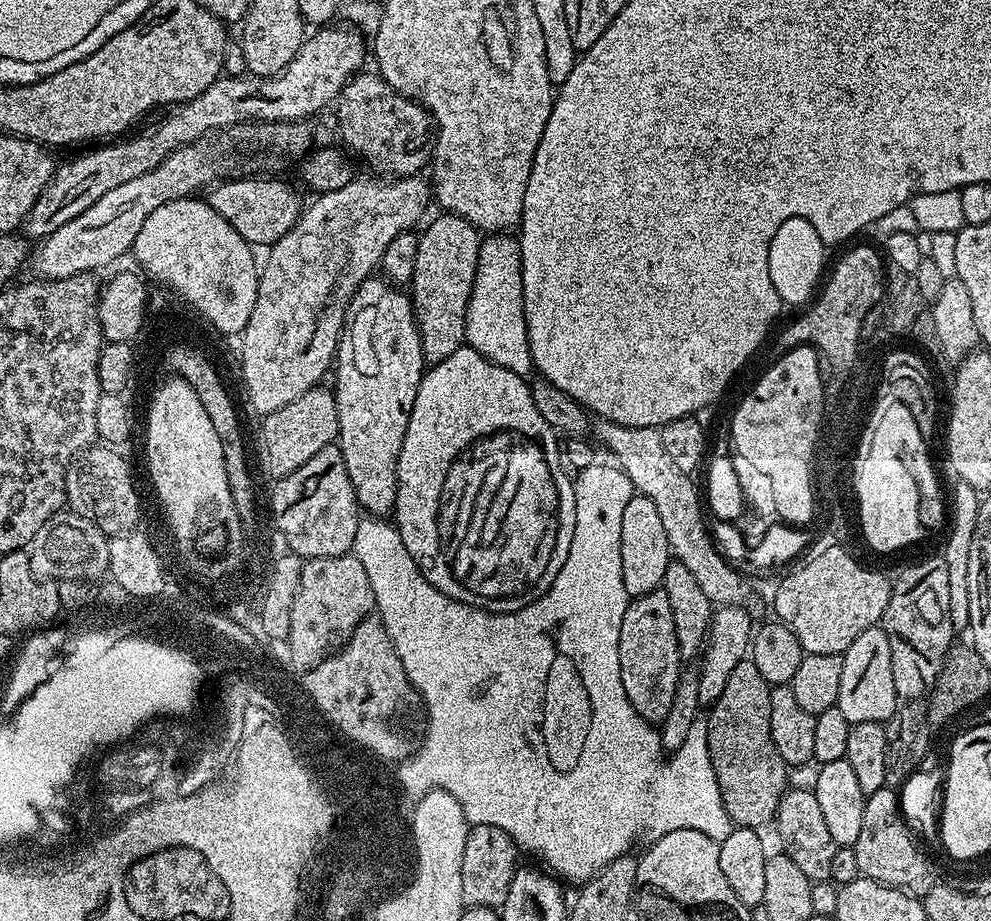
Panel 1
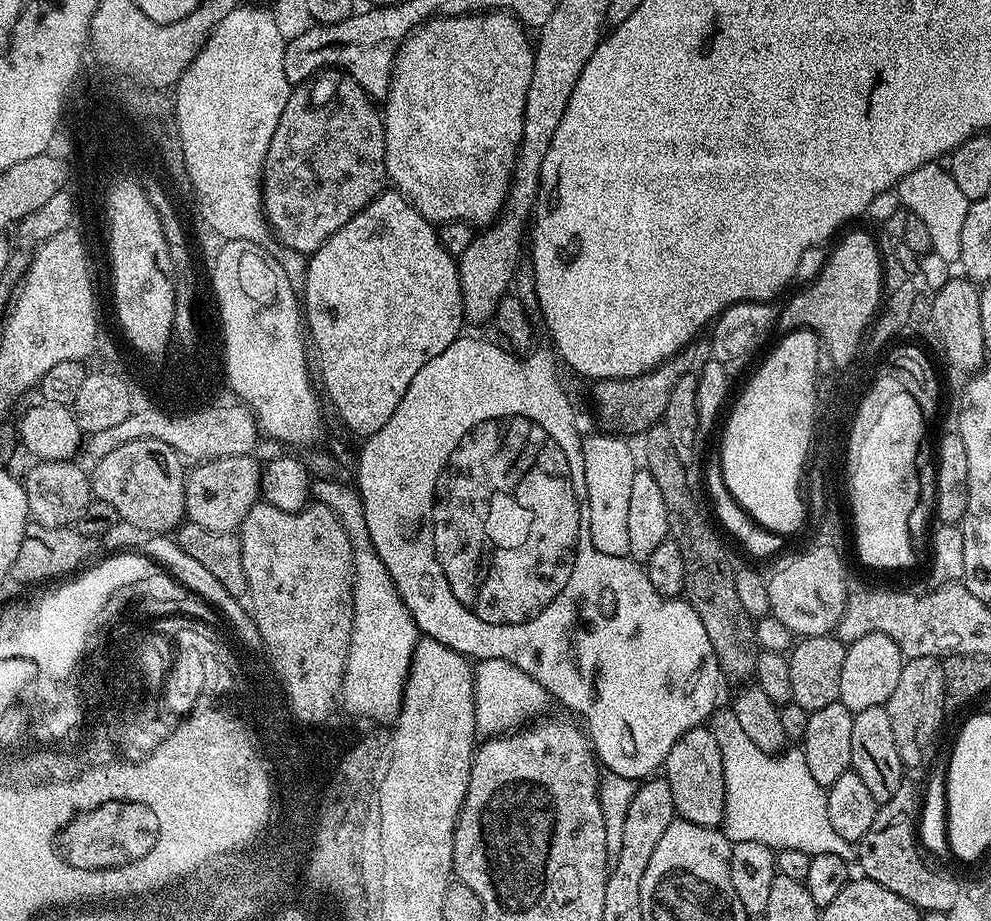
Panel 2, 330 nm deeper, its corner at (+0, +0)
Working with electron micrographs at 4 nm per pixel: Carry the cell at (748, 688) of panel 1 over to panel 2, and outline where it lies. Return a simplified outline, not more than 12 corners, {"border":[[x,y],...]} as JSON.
{"border":[[654,424],[643,467],[658,481],[683,595],[725,677],[756,674],[756,626],[737,569],[692,497],[687,470]]}

